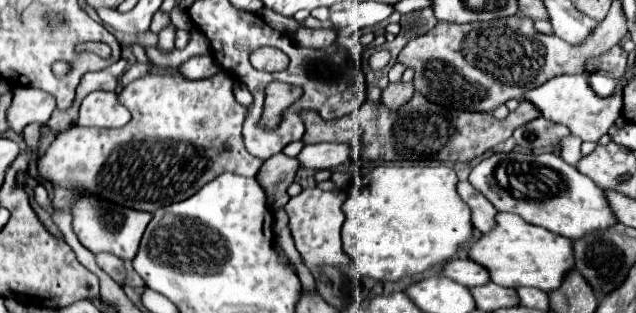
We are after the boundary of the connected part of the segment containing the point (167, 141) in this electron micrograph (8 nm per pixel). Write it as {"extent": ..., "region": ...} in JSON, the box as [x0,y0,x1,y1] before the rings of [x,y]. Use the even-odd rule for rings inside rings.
{"extent":[39,31,263,213],"region":[[[193,31],[189,45],[173,49],[169,55],[147,47],[145,53],[155,56],[155,65],[173,73],[145,75],[123,87],[119,101],[131,111],[131,121],[125,127],[73,127],[59,133],[39,159],[41,177],[61,187],[95,193],[123,207],[149,213],[195,195],[225,171],[255,177],[263,161],[253,157],[243,145],[241,125],[247,107],[235,99],[233,79],[227,73],[219,73],[211,79],[191,81],[179,69],[182,63],[205,51],[209,51],[209,41],[201,31]]]}

